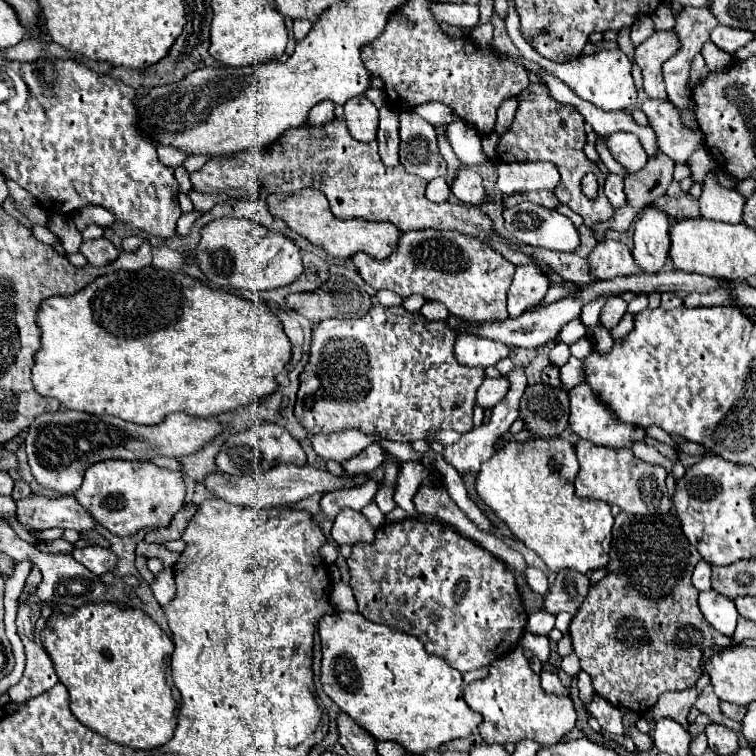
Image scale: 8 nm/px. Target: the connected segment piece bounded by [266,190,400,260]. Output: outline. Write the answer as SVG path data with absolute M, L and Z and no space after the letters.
M300 190L294 196L270 194L266 198L266 204L268 204L268 212L272 214L272 218L282 220L290 230L308 238L314 246L324 248L332 258L346 260L354 252L366 252L366 254L382 260L382 258L388 258L394 252L394 244L398 244L400 232L394 230L394 224L368 222L368 220L360 220L360 218L340 220L330 212L324 194L318 190Z

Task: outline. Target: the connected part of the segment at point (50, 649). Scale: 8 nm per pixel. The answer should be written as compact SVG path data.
M116 602L86 604L68 616L60 610L54 610L42 630L42 644L54 662L60 682L70 692L72 714L86 728L134 750L162 746L174 736L180 708L180 692L176 690L168 672L174 644L146 612Z

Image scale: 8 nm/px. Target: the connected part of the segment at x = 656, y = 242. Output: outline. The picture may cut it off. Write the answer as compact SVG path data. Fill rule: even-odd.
M646 210L636 222L632 256L642 272L658 274L658 270L666 264L670 250L668 230L668 216L660 210Z

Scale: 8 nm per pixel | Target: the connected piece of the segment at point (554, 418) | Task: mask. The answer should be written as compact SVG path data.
M530 384L520 398L518 416L536 438L554 438L568 426L570 396L562 388Z

